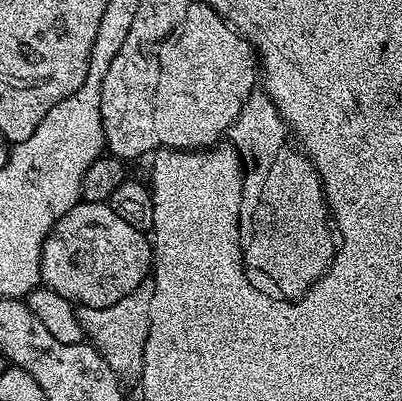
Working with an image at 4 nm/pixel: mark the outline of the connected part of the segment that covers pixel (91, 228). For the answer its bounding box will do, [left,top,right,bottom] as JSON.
[40,200,152,307]

